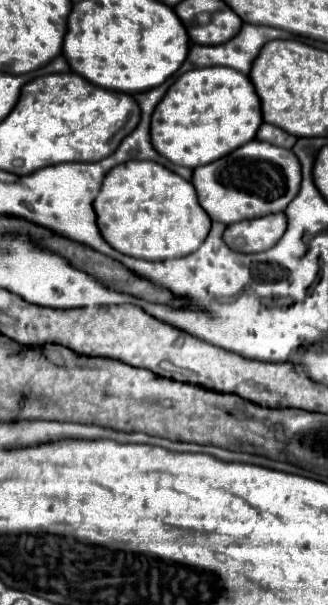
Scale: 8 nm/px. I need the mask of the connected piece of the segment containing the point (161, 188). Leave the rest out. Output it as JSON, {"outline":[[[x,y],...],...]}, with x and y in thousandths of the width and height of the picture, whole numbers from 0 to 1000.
{"outline":[[[390,266],[335,279],[280,339],[317,398],[445,431],[579,421],[640,382],[640,359],[610,342],[585,302],[470,266]]]}

